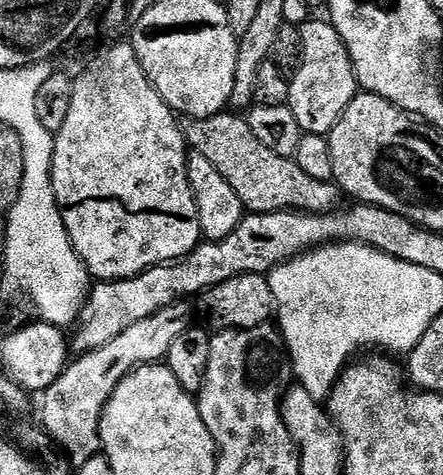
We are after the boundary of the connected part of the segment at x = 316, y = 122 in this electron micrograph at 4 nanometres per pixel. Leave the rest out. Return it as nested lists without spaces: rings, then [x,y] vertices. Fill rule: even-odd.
[[[329,20],[301,22],[298,34],[302,52],[296,68],[289,78],[290,100],[288,102],[296,123],[300,123],[303,134],[326,137],[332,127],[344,115],[348,103],[360,92],[358,76],[354,74],[354,64],[350,58],[344,39]]]

